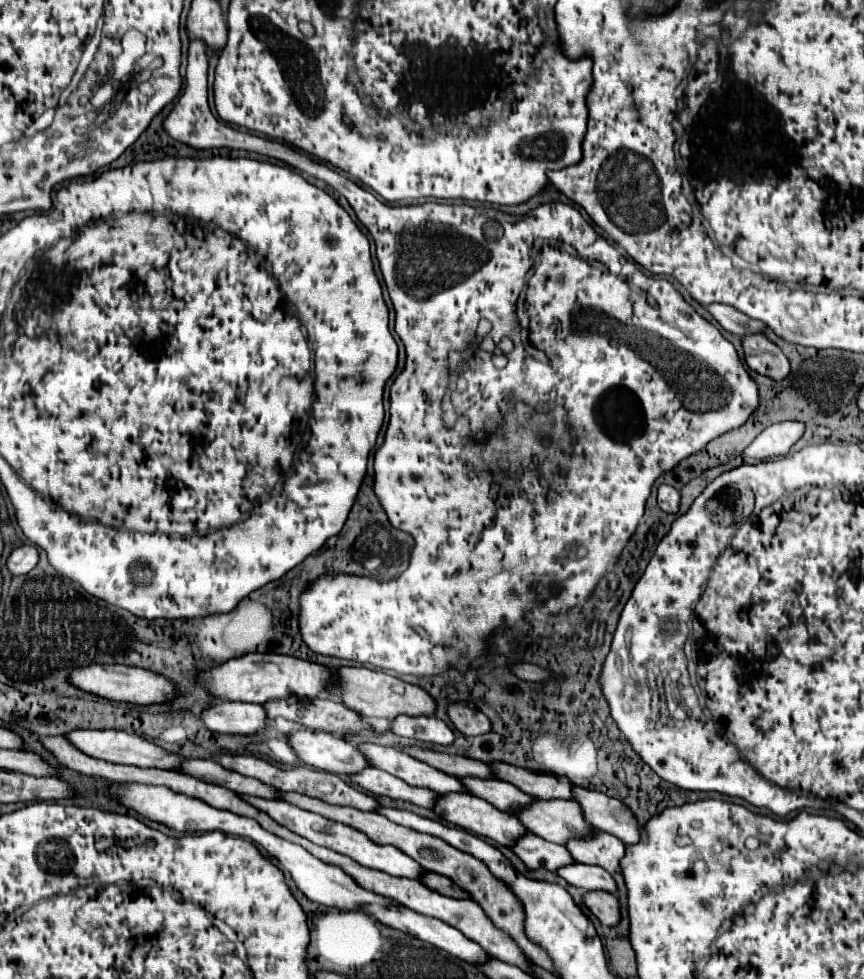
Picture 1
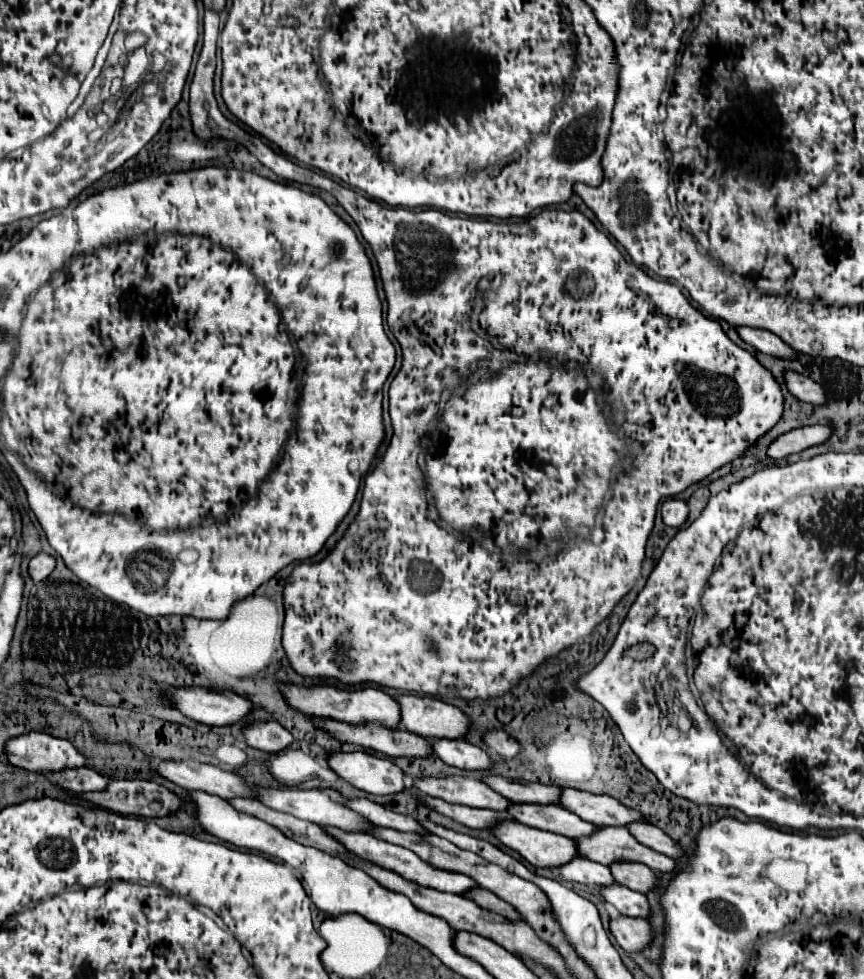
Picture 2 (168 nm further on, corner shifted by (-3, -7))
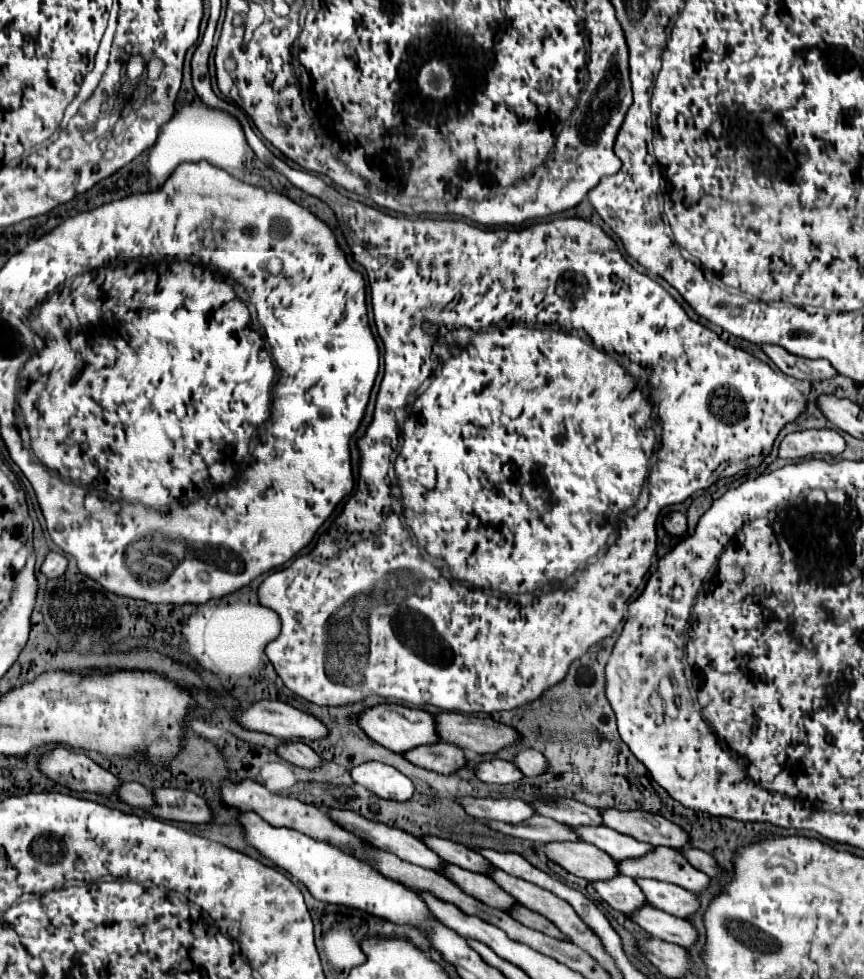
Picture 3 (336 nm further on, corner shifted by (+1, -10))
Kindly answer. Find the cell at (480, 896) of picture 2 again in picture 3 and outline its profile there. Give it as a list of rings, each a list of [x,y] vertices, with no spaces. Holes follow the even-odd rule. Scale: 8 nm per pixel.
[[[516,906],[516,908],[510,908],[506,910],[514,920],[520,920],[520,924],[532,928],[532,930],[538,930],[538,932],[544,932],[548,936],[554,936],[554,938],[562,938],[562,934],[558,932],[558,928],[554,924],[548,924],[548,920],[536,912],[530,912],[528,908],[524,906]]]

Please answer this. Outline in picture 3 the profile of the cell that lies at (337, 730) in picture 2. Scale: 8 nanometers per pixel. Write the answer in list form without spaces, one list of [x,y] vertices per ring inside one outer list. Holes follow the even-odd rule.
[[[434,742],[434,744],[422,744],[416,748],[410,748],[406,754],[402,754],[408,762],[426,768],[426,770],[434,770],[440,774],[450,774],[456,768],[460,768],[464,764],[464,754],[460,748],[448,744],[448,742]]]

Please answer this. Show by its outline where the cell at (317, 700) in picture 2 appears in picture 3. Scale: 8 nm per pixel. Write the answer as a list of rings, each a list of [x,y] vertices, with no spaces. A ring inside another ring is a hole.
[[[376,704],[372,708],[366,708],[364,712],[360,712],[356,716],[356,724],[370,740],[374,740],[380,746],[384,746],[392,752],[398,752],[398,754],[406,752],[414,746],[432,744],[438,740],[438,736],[434,732],[434,716],[430,712],[400,706],[400,704]]]

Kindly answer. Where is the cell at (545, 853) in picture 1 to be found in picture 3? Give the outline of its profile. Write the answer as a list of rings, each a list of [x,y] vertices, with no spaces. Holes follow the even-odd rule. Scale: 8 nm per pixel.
[[[618,874],[612,880],[592,882],[592,886],[604,902],[608,902],[614,910],[624,912],[624,914],[628,914],[628,912],[640,908],[642,904],[646,904],[646,898],[644,898],[642,890],[628,876]]]

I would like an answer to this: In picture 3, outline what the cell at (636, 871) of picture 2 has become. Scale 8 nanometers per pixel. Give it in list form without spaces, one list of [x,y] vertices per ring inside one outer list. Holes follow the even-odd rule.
[[[638,878],[636,884],[644,892],[648,904],[652,904],[658,910],[664,910],[672,916],[686,918],[700,908],[694,894],[676,884],[660,882],[660,880],[644,880],[644,878]]]

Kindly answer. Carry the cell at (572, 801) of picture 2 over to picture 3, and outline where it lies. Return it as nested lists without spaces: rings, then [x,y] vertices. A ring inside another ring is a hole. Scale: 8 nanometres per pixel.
[[[602,808],[598,812],[602,816],[604,826],[620,834],[632,836],[634,840],[652,846],[670,846],[670,848],[680,848],[688,844],[686,834],[660,814],[650,814],[644,810],[624,812],[618,808]]]

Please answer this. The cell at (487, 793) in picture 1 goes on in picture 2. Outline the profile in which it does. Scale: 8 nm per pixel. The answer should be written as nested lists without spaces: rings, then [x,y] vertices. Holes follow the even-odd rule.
[[[514,803],[512,809],[508,809],[508,813],[512,813],[512,817],[516,817],[516,821],[520,821],[528,827],[560,833],[566,837],[590,837],[598,831],[598,825],[580,819],[578,815],[574,815],[572,811],[568,811],[564,807],[552,809],[552,805]]]

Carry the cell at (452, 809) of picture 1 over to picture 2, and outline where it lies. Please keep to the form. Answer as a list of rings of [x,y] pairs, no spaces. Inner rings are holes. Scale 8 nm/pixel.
[[[516,821],[498,825],[494,835],[510,849],[518,851],[534,867],[562,867],[576,857],[582,857],[576,841],[550,831],[534,829]]]

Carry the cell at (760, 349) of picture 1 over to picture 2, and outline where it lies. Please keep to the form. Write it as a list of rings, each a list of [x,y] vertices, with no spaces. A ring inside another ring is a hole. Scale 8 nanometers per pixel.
[[[786,371],[784,379],[786,379],[786,385],[788,385],[790,393],[794,397],[798,397],[800,401],[806,401],[806,403],[812,403],[812,405],[818,405],[818,407],[828,403],[824,387],[820,383],[812,381],[810,377],[804,377],[796,371]]]

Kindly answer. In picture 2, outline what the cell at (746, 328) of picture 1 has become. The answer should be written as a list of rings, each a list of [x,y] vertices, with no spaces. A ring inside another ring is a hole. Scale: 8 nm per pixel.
[[[740,327],[738,335],[750,343],[752,347],[756,347],[758,351],[778,357],[778,359],[788,359],[794,361],[796,359],[796,351],[792,347],[788,347],[778,335],[770,333],[770,331],[760,331],[760,329],[752,329],[752,327]]]

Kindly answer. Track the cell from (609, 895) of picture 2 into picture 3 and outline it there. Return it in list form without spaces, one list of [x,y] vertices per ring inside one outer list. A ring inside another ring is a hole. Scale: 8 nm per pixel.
[[[644,904],[640,906],[640,910],[630,912],[628,918],[654,938],[660,938],[660,940],[666,940],[684,948],[696,942],[696,930],[686,920],[666,914],[662,910],[656,910],[654,906]]]

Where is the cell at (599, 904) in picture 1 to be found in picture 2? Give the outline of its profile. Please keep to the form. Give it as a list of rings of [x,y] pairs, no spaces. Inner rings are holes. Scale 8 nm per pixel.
[[[616,917],[610,921],[610,931],[626,953],[640,953],[652,943],[652,927],[646,919]]]

